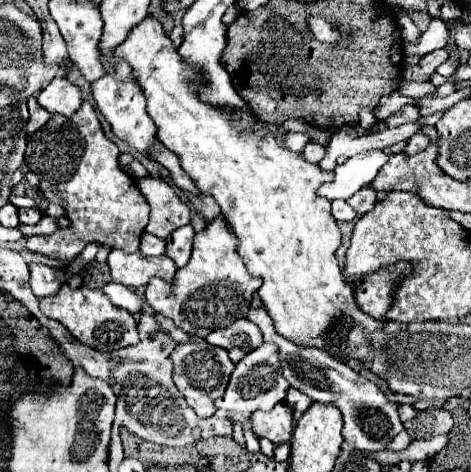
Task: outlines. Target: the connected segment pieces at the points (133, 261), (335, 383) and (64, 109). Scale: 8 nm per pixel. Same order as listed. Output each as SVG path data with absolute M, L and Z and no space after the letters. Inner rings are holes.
M113 249L107 257L107 265L111 271L111 279L115 283L127 285L127 287L141 287L147 285L151 277L163 277L165 281L171 281L177 267L175 263L161 255L161 257L147 257L141 251L125 253L119 249Z
M249 307L247 319L253 321L263 335L265 343L277 345L283 377L291 383L291 387L303 391L309 395L313 401L319 403L333 403L341 409L343 413L343 437L347 443L351 443L359 451L383 451L387 443L403 431L403 425L397 415L397 407L387 399L387 395L369 379L361 377L357 371L353 371L349 365L343 361L329 357L325 351L317 347L305 347L305 345L293 345L289 339L281 337L275 327L271 317L263 307Z
M55 77L39 95L37 101L41 107L45 107L51 115L61 113L69 117L81 107L81 89L73 85L67 77Z

